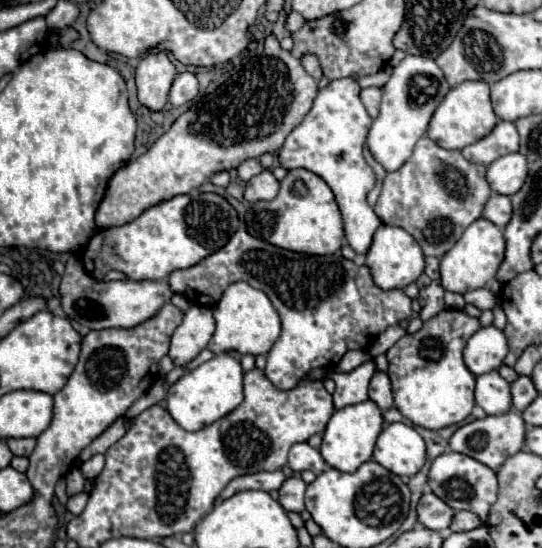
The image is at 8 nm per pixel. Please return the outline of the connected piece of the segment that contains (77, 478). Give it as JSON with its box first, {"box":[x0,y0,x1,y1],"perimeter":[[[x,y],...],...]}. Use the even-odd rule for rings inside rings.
{"box":[66,470,84,494],"perimeter":[[[72,470],[68,476],[66,476],[66,482],[68,482],[68,494],[78,494],[82,492],[82,486],[84,486],[84,476],[80,470]]]}

